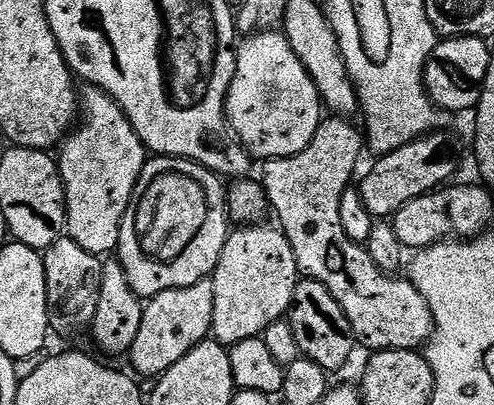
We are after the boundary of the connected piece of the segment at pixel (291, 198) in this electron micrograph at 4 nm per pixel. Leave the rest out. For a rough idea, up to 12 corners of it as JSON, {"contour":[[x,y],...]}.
{"contour":[[327,117],[301,153],[262,164],[300,276],[372,352],[419,351],[429,301],[341,225],[365,152]]}

